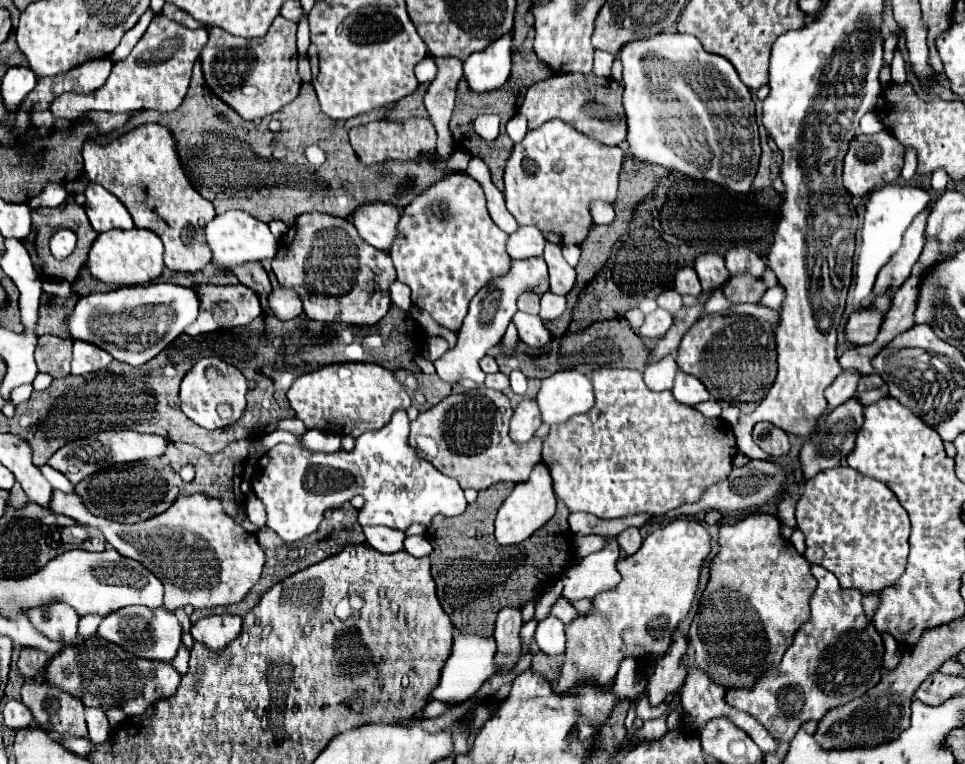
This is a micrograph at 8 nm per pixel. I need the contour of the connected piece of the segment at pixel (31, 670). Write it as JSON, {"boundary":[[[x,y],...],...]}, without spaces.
{"boundary":[[[23,647],[19,661],[17,661],[17,667],[25,679],[33,679],[47,665],[47,661],[49,661],[47,653],[33,649],[33,647]]]}

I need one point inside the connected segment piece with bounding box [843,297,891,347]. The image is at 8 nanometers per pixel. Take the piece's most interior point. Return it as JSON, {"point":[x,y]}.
{"point":[862,327]}

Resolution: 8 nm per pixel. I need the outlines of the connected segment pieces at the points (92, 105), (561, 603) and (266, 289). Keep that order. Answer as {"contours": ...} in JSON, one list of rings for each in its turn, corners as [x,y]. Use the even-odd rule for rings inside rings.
{"contours":[[[[159,15],[151,21],[149,29],[135,45],[131,55],[125,61],[117,61],[107,83],[91,93],[89,97],[77,97],[73,93],[63,93],[53,101],[53,113],[59,117],[81,117],[89,109],[101,109],[109,113],[127,113],[127,111],[141,111],[141,109],[155,109],[155,111],[173,111],[181,105],[187,85],[191,79],[193,63],[197,61],[201,49],[207,45],[209,29],[187,29],[165,15]],[[171,43],[171,45],[167,45]]],[[[559,597],[557,601],[555,601],[555,605],[551,607],[551,613],[555,615],[555,617],[559,617],[565,625],[569,625],[573,619],[577,619],[579,617],[579,611],[573,607],[573,603],[569,601],[569,599],[565,599],[565,597]]],[[[257,263],[257,265],[239,265],[237,269],[233,269],[233,273],[237,275],[237,279],[243,285],[247,285],[255,293],[259,293],[259,301],[261,301],[263,311],[269,311],[267,295],[271,293],[271,283],[269,283],[269,277],[267,277],[265,269],[261,267],[261,263]]]]}

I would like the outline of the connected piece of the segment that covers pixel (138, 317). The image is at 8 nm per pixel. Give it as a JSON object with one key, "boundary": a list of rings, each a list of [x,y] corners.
{"boundary":[[[153,283],[145,287],[121,287],[109,293],[93,293],[93,295],[81,297],[75,303],[73,315],[69,317],[69,331],[73,339],[83,337],[87,341],[93,341],[95,345],[101,345],[101,349],[109,351],[113,359],[129,363],[133,367],[141,367],[143,363],[159,355],[159,351],[163,351],[169,343],[173,343],[185,331],[185,327],[197,319],[197,313],[199,313],[199,297],[197,297],[195,287],[181,287],[173,283]]]}

